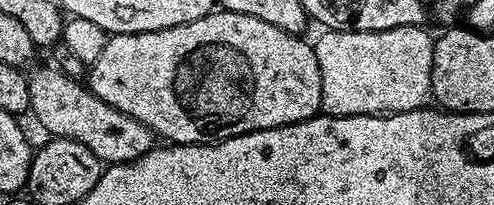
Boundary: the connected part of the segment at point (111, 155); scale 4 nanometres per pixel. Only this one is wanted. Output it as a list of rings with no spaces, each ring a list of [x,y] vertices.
[[[34,69],[30,70],[27,78],[31,104],[29,113],[39,120],[40,127],[47,135],[81,143],[89,147],[89,151],[93,151],[93,155],[97,155],[103,163],[132,161],[145,155],[156,144],[157,138],[149,127],[109,107],[109,103],[93,95],[86,84],[80,83],[74,77],[68,77],[62,69]]]

